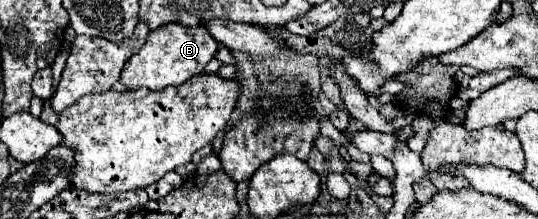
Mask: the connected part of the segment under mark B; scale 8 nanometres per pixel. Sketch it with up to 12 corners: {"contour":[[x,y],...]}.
{"contour":[[166,24],[120,82],[164,90],[200,74],[218,50],[204,26]]}

